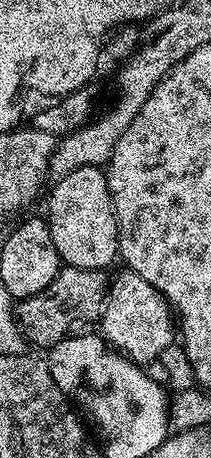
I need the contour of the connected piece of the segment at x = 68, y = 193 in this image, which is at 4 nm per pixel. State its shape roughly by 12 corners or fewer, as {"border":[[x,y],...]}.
{"border":[[71,170],[49,192],[51,242],[70,268],[118,259],[108,175]]}

